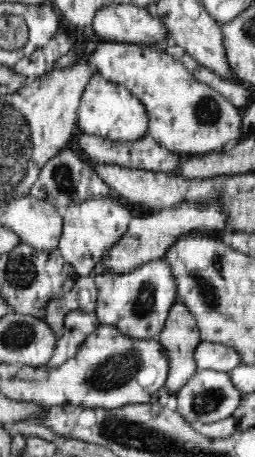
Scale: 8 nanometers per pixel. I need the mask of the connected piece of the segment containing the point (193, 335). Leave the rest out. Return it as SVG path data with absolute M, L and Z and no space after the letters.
M180 301L172 307L165 329L157 340L169 362L169 372L163 388L173 395L173 404L181 388L198 372L195 352L202 342L193 314Z

